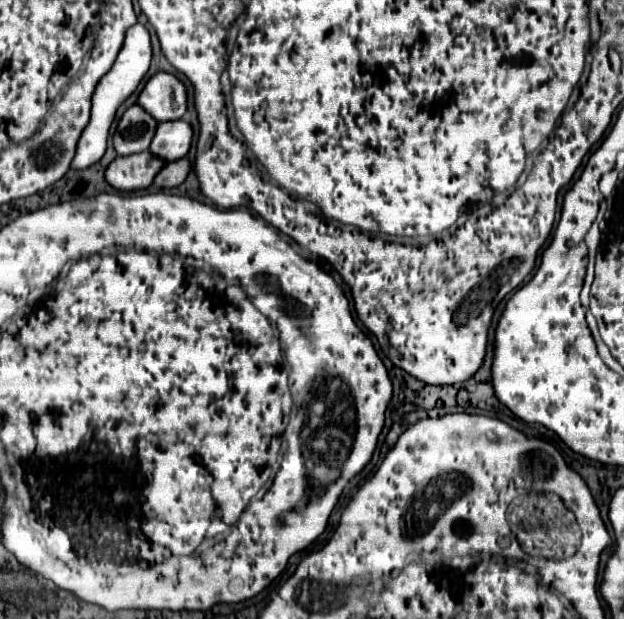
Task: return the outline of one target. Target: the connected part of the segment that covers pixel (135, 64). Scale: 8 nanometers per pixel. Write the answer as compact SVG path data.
M135 24L127 30L123 48L119 50L119 56L113 64L113 68L103 76L99 86L95 88L93 94L93 108L91 108L91 120L87 128L83 130L83 136L77 144L77 154L73 158L73 168L89 168L91 164L99 162L107 150L107 138L109 138L109 128L113 124L113 118L119 110L119 106L137 90L141 80L145 78L147 70L151 64L151 38L149 32L143 24Z

